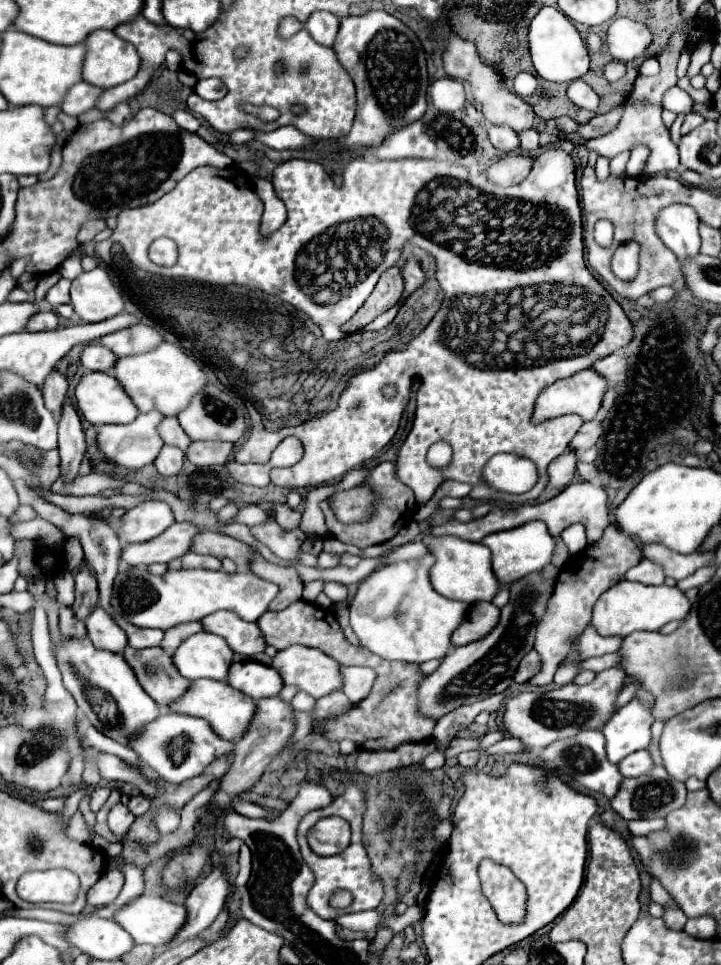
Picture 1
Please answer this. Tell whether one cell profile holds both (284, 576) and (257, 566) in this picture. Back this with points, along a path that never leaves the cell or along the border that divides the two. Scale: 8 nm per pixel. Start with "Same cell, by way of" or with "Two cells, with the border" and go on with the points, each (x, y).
Same cell, by way of (270, 572)

